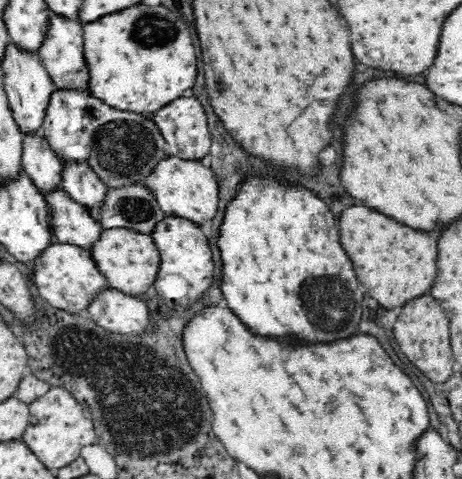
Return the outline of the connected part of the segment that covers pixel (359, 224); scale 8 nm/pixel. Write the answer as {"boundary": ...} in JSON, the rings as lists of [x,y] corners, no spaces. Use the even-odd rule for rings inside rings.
{"boundary":[[[364,205],[348,209],[340,219],[340,231],[340,243],[352,259],[362,285],[382,307],[398,311],[408,299],[426,293],[432,286],[436,274],[436,241],[428,237],[428,233],[402,225],[384,213],[370,207],[366,209]]]}

